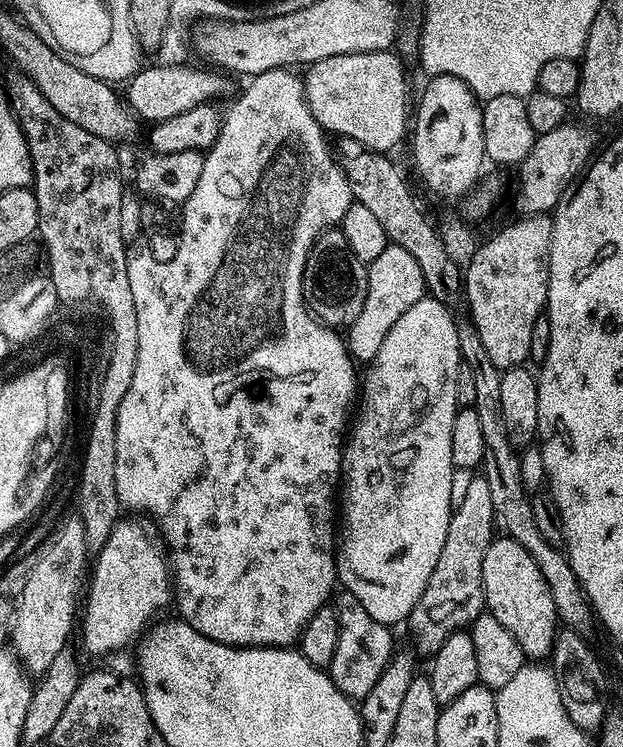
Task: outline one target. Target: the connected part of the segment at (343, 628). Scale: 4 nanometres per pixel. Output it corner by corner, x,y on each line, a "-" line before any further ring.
341,591
335,597
334,607
338,612
338,622
340,623
340,633
338,634
338,650
334,650
334,658
330,665
330,675
334,686
342,690
354,702
359,702
370,694
374,682
382,678
386,666
391,662
394,655
392,648
393,629
382,622
374,622
370,618
368,611
354,598
354,594

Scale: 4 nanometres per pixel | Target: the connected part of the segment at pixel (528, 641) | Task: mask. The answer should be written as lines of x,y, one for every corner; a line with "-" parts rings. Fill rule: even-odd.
497,535
486,550
486,558
482,558
482,586
487,611
514,634
514,642
518,642
529,661
543,661
556,641
558,617
554,598
550,598
550,586
546,586
534,558
514,538

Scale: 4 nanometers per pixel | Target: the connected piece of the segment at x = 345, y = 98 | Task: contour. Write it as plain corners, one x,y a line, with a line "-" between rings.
389,50
386,52
363,52
362,54
342,54
341,56
331,56
330,58
322,58
318,62
307,65
306,71
303,73
302,79
304,82
304,96
308,100
310,110
314,114
314,118
325,133
333,134
337,137
345,136
346,138
354,138
354,142
362,142
362,146
369,152
377,152
388,154
391,153
391,148
396,148
400,143
405,143
406,137
410,132
410,100
408,104
408,76
404,73
405,61
401,59
395,51

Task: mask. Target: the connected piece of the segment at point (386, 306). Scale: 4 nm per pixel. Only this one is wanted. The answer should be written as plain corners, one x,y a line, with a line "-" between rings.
389,243
388,248
382,250
382,254
378,254
378,258
374,258
374,262
366,267
366,302
362,305
362,314
358,314
358,318
354,318
352,325
346,329
348,353
356,362
372,361
382,341
386,339
386,334
390,334
390,329
394,327
394,322
398,322
398,318
402,318
402,314
406,314
414,302
424,299
426,295
422,266
418,266
418,258
402,250
402,246

